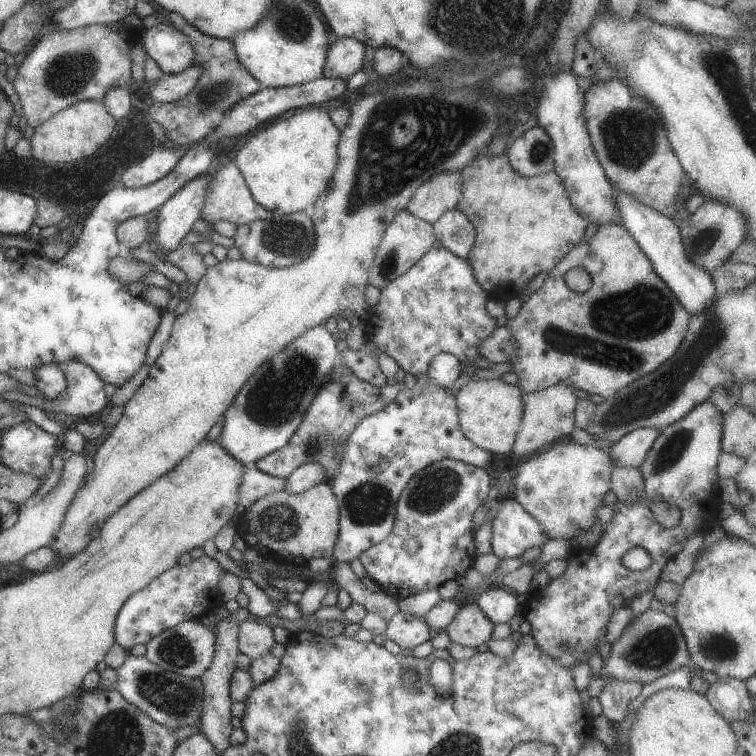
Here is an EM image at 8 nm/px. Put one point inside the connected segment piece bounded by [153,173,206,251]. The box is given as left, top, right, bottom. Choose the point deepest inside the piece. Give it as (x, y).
(175, 216)

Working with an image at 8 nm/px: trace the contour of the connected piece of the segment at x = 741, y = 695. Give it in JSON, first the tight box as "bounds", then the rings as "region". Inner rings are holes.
{"bounds":[703,677,754,722],"region":[[[718,677],[703,695],[711,708],[727,722],[748,719],[754,712],[752,700],[742,680]]]}

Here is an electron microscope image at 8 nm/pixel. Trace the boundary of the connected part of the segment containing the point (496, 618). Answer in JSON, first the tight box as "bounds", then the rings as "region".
{"bounds":[475,586,520,624],"region":[[[503,586],[489,588],[487,592],[481,592],[475,598],[475,604],[479,610],[490,620],[492,624],[509,622],[520,611],[516,594]]]}

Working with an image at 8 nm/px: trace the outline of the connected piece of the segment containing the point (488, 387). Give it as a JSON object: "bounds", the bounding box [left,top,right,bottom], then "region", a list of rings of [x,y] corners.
{"bounds":[454,379,522,454],"region":[[[499,379],[469,380],[454,394],[458,425],[463,436],[491,454],[508,454],[512,449],[522,415],[522,390]]]}

